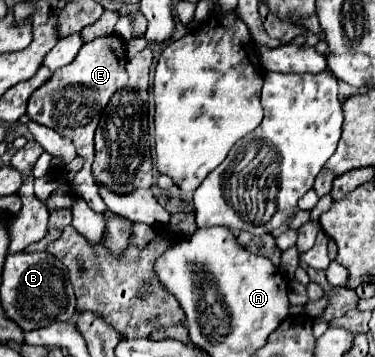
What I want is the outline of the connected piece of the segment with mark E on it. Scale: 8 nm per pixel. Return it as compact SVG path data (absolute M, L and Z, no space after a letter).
M116 34L92 40L80 48L78 56L72 60L70 66L64 66L58 72L54 72L52 78L46 84L42 84L42 88L38 88L34 96L30 96L28 100L30 120L56 130L58 134L70 138L76 144L78 156L84 158L84 166L75 175L74 186L82 194L82 198L88 200L90 208L102 214L108 208L98 194L98 186L94 184L91 171L94 161L94 130L110 96L118 88L122 88L122 84L126 84L126 60L128 58L124 44Z

